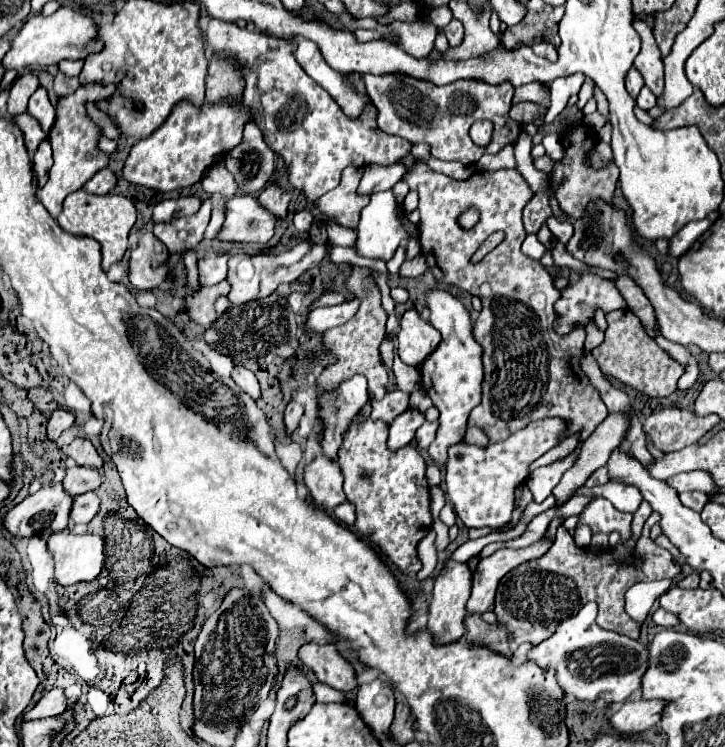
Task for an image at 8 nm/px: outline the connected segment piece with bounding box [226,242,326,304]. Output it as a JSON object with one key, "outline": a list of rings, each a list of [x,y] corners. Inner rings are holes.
{"outline":[[[300,242],[292,249],[276,255],[234,254],[228,260],[226,280],[230,284],[230,292],[226,298],[230,300],[230,304],[244,304],[248,300],[258,300],[258,298],[270,296],[278,284],[295,282],[304,270],[308,270],[312,264],[320,262],[324,256],[326,256],[326,244],[310,244],[310,242]]]}

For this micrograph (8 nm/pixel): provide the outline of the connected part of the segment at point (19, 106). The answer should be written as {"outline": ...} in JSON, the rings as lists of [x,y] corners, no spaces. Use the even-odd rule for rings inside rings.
{"outline":[[[30,72],[22,74],[16,78],[16,82],[10,88],[10,96],[8,96],[8,110],[24,110],[28,106],[28,98],[30,94],[38,88],[38,78]]]}

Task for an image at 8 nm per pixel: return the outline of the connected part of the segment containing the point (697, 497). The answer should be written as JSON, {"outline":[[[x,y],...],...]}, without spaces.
{"outline":[[[682,492],[682,494],[680,494],[680,500],[682,500],[684,506],[700,512],[702,506],[708,502],[708,496],[706,496],[704,492]]]}

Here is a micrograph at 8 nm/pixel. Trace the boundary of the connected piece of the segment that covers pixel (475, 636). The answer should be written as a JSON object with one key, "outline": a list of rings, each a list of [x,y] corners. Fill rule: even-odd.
{"outline":[[[466,616],[466,634],[464,642],[474,646],[484,646],[504,658],[512,658],[512,652],[508,648],[508,632],[500,624],[486,624],[480,616]]]}

